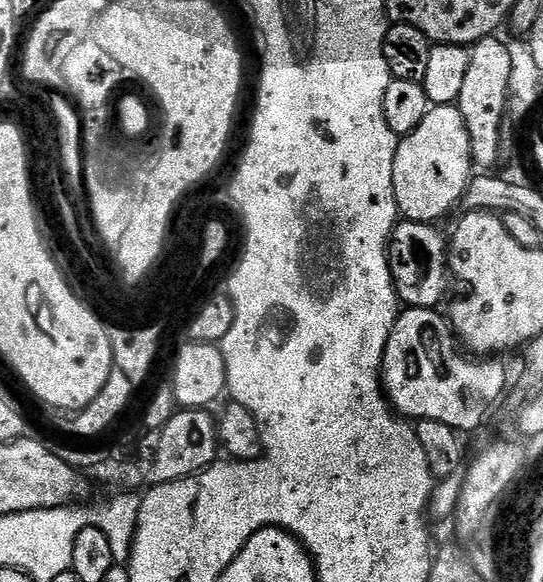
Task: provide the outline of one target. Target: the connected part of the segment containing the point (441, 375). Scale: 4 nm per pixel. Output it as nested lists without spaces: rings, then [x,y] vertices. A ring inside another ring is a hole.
[[[404,307],[400,311],[383,351],[383,390],[400,417],[411,422],[433,419],[465,434],[481,427],[494,410],[495,403],[502,398],[507,388],[507,368],[499,358],[468,358],[464,355],[451,331],[448,317],[441,313],[434,308]]]

